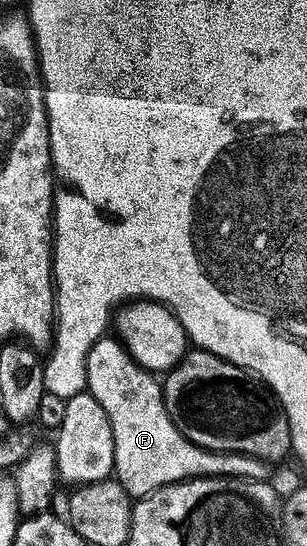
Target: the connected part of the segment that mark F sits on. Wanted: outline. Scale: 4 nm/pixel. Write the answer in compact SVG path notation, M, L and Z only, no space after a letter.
M102 339L95 343L87 359L87 391L95 399L99 399L103 411L107 411L107 419L111 419L111 431L115 435L115 477L129 492L130 497L144 499L158 493L160 489L179 485L184 481L196 481L198 477L232 477L234 481L270 480L271 466L267 461L234 453L212 453L188 441L179 431L179 427L175 427L167 411L162 382L143 366L137 365L120 340L109 340Z

